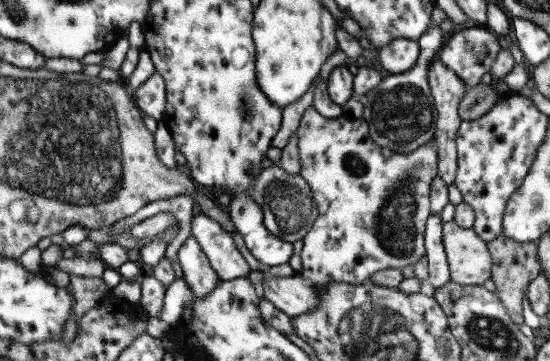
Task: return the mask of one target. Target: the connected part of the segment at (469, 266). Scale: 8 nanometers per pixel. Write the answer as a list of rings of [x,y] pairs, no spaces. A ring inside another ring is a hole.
[[[454,220],[441,224],[441,242],[449,267],[449,280],[458,285],[482,285],[491,274],[491,257],[485,241],[472,228],[458,227]]]

